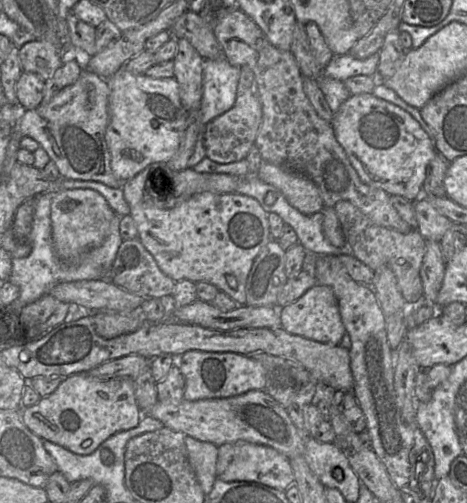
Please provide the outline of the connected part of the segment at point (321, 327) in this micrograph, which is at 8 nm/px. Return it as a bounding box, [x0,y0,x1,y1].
[278,284,346,345]

